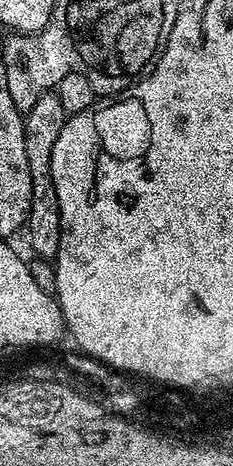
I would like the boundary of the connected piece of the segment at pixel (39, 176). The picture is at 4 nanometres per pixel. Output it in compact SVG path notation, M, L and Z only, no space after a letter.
M56 91L43 94L24 114L25 146L27 147L27 167L31 167L31 211L27 222L29 245L41 259L56 258L61 238L61 216L59 215L59 195L55 195L55 183L51 176L51 151L55 151L55 139L63 131L67 114Z

